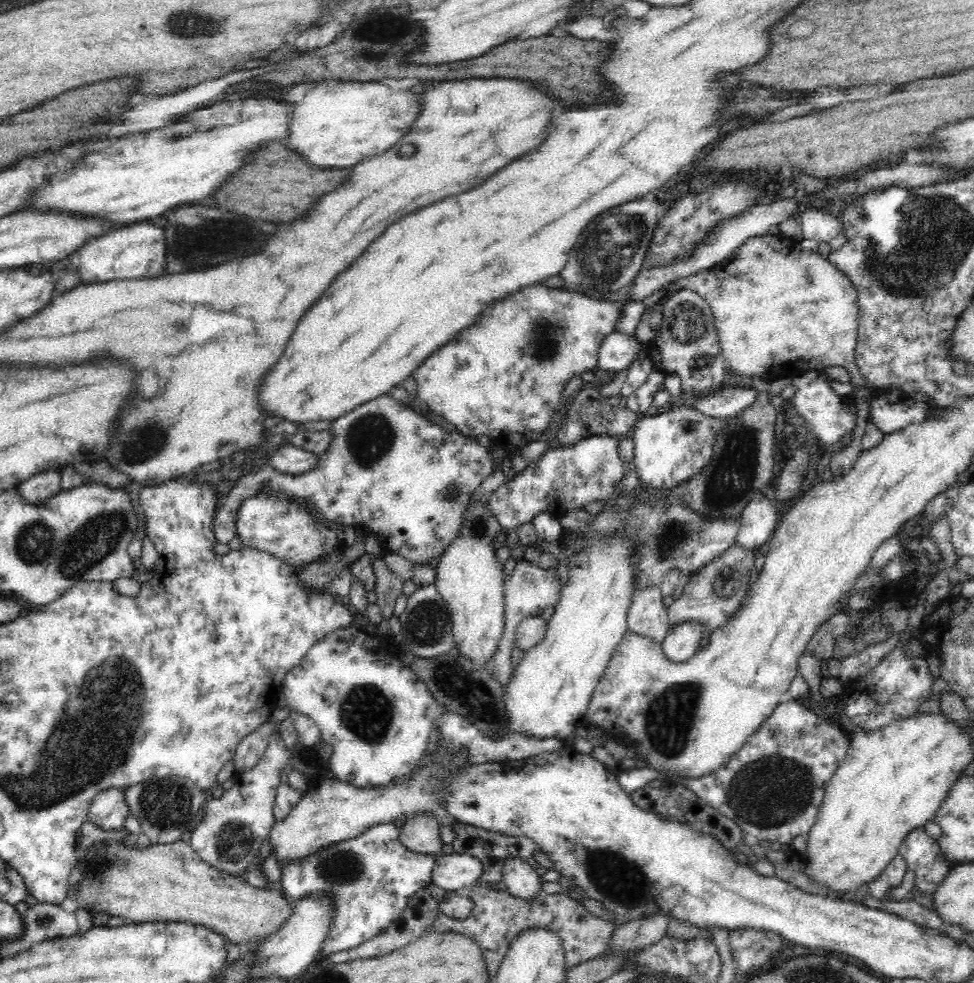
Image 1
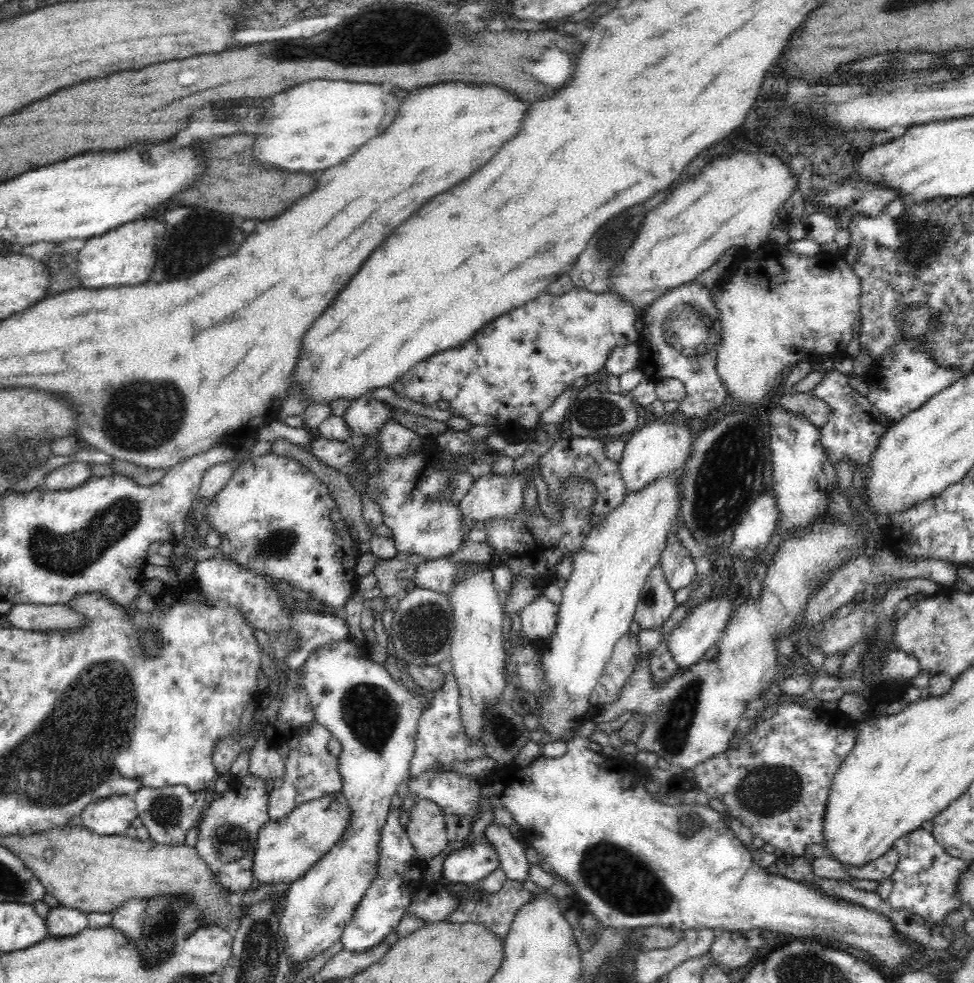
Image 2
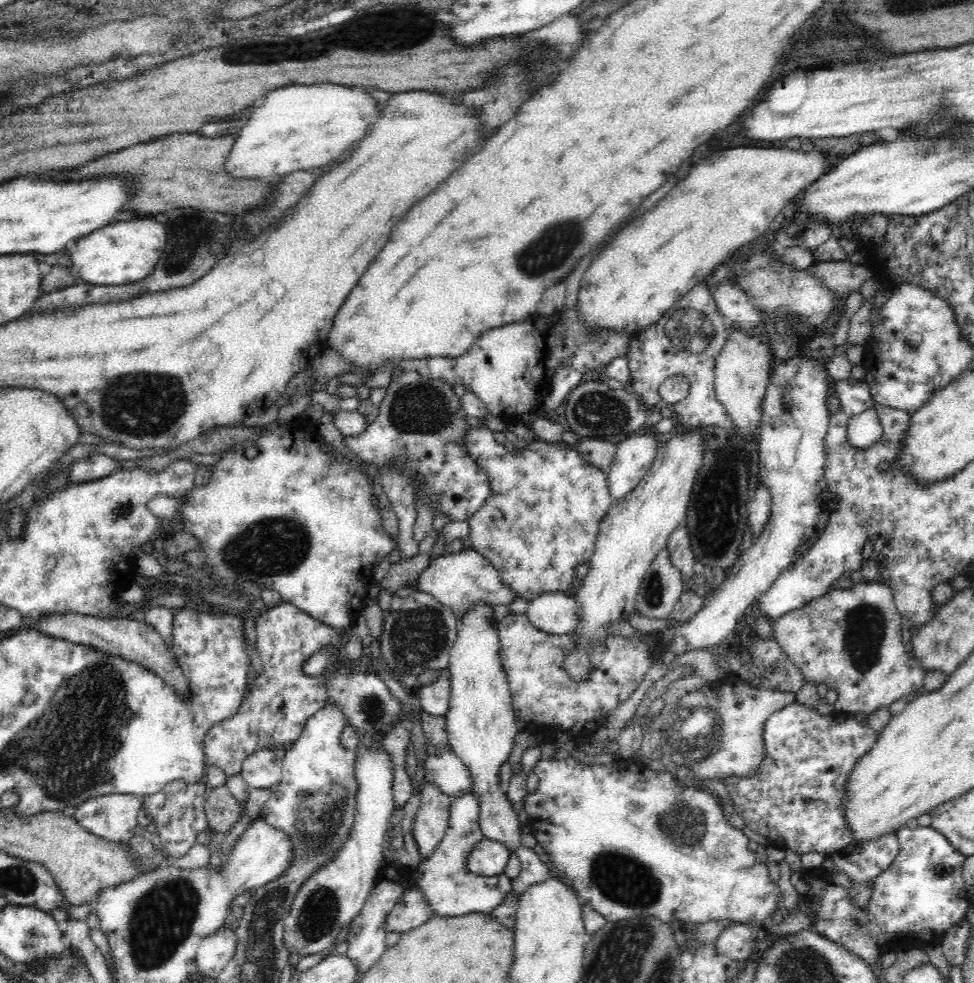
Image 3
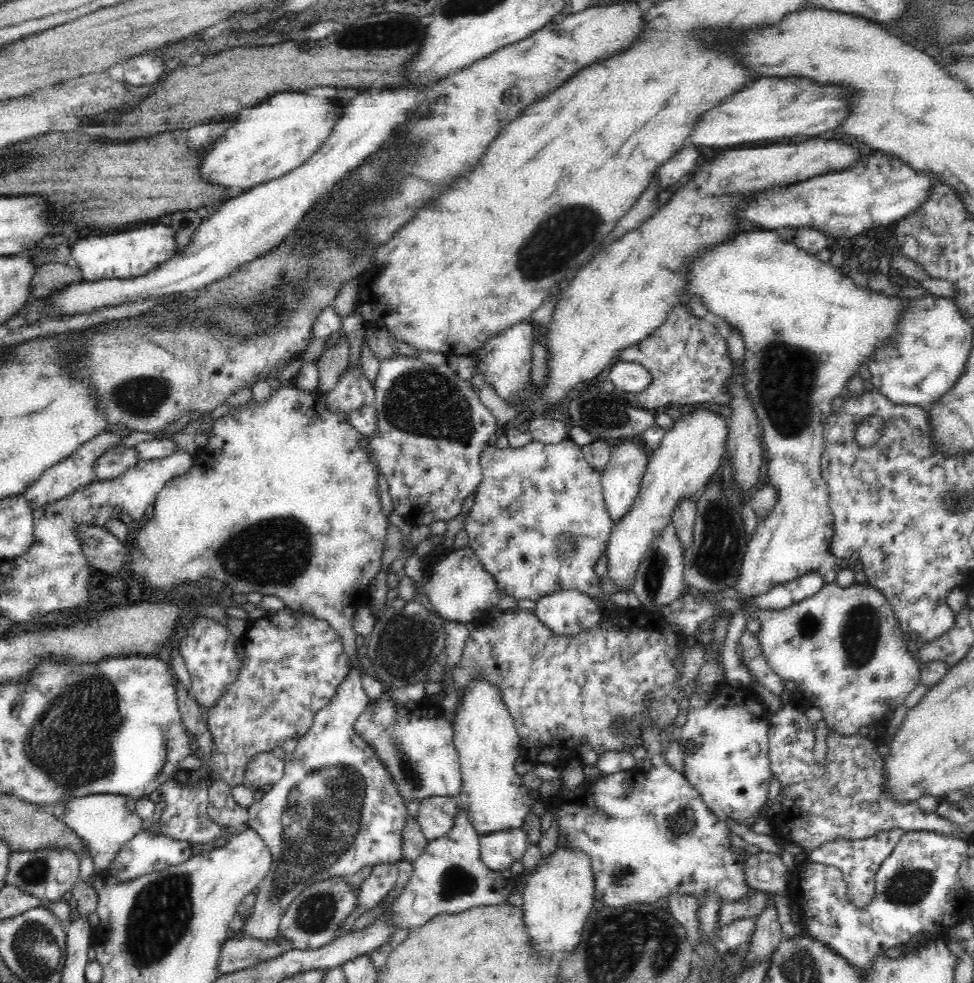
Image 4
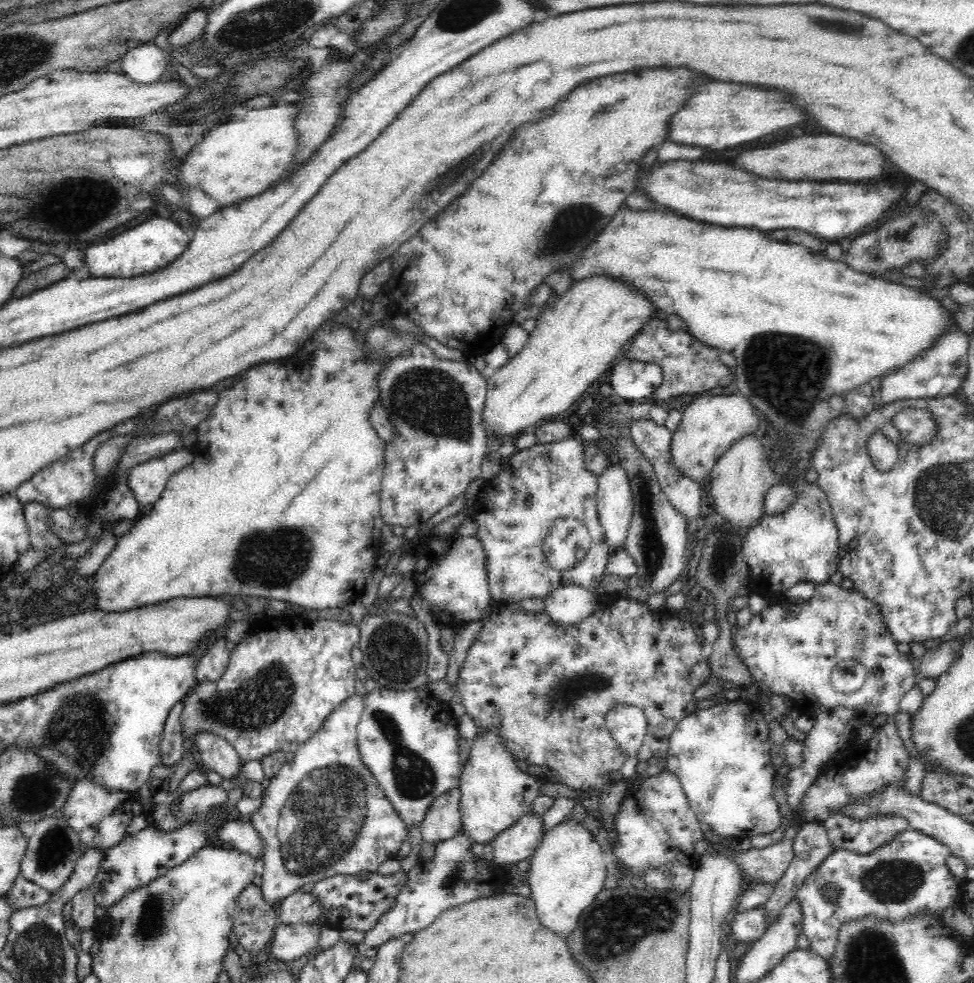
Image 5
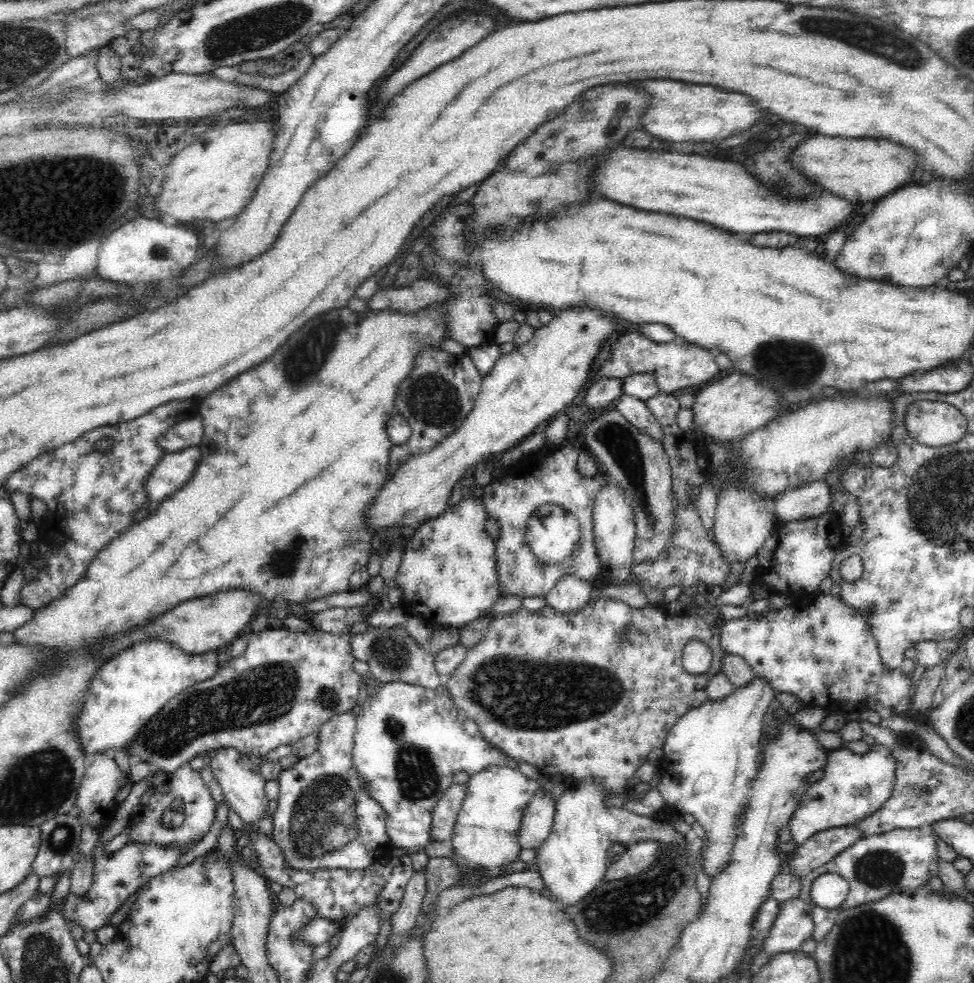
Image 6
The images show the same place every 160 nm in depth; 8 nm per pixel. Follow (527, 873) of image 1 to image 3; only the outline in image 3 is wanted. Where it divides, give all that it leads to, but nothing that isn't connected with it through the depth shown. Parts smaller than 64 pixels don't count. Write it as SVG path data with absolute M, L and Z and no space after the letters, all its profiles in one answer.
M476 602L460 616L457 640L451 649L449 709L446 711L446 730L454 754L468 767L474 778L474 790L479 794L479 825L484 839L504 844L510 854L521 847L518 817L499 786L499 768L504 764L516 736L514 707L506 671L502 666L500 637L496 628L494 606Z

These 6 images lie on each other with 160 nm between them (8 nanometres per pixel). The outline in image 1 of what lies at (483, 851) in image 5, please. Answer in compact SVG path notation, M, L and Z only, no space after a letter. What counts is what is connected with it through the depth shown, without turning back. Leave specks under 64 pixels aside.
M466 854L436 855L436 864L431 872L431 884L440 888L443 893L464 892L482 874L482 863Z

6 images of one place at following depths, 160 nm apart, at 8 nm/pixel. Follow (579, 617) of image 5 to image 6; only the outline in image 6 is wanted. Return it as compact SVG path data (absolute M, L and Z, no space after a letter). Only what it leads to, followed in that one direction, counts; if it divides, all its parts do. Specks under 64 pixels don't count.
M564 576L544 596L546 604L556 612L570 614L581 611L593 600L594 585L583 582L578 576Z

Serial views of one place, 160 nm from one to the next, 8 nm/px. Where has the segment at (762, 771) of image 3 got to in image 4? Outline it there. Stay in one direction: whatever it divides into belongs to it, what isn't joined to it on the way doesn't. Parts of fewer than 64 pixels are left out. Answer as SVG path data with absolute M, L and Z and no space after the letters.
M787 704L776 712L768 714L768 729L764 736L769 739L769 759L771 776L780 783L780 812L776 812L770 818L774 831L772 835L776 839L798 845L809 852L816 850L823 844L836 839L860 840L870 838L879 832L898 830L900 834L908 831L931 830L941 832L948 836L956 837L956 825L952 825L948 819L931 812L925 813L917 803L898 805L888 793L883 790L882 758L877 751L877 746L868 736L859 732L852 736L837 734L833 728L828 728L826 736L826 759L820 763L814 759L816 723L808 723L808 716L798 706Z

